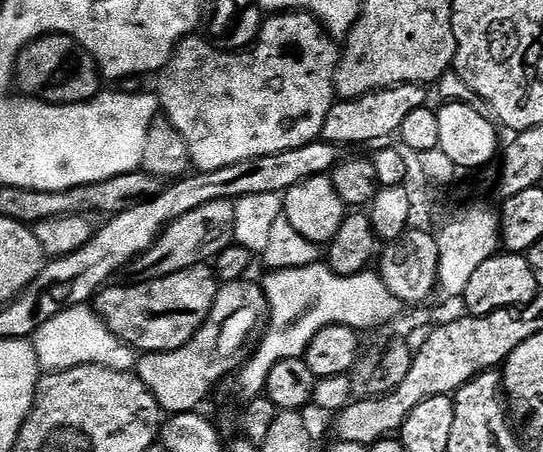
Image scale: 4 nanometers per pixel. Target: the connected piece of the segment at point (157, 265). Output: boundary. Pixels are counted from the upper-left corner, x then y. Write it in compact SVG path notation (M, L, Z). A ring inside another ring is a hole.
M234 201L207 202L207 206L199 206L199 210L191 210L191 214L183 214L183 218L171 222L144 254L136 256L127 269L128 279L133 282L158 280L196 264L216 261L217 255L234 243L233 230L238 224L239 212Z

